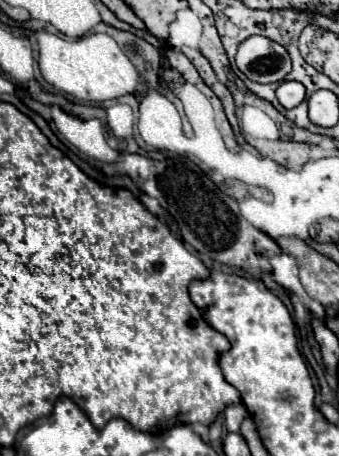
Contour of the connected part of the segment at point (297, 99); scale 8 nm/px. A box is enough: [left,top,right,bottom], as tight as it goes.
[277,82,305,108]

